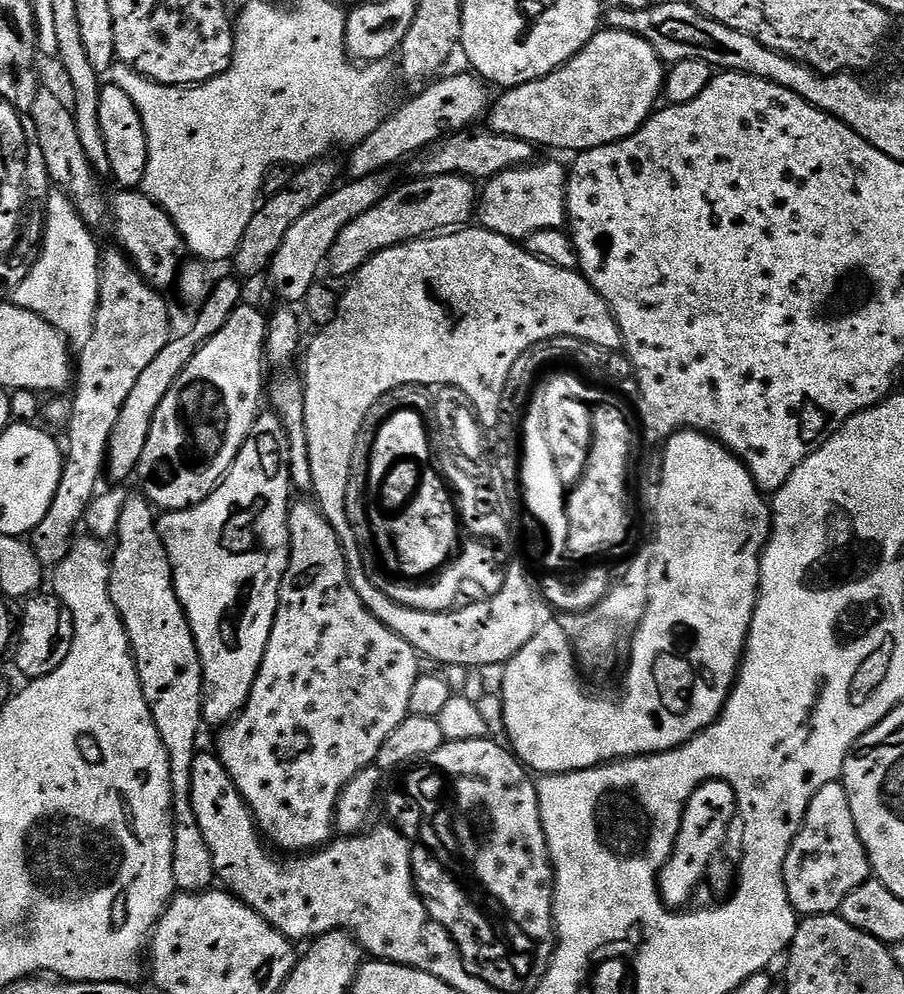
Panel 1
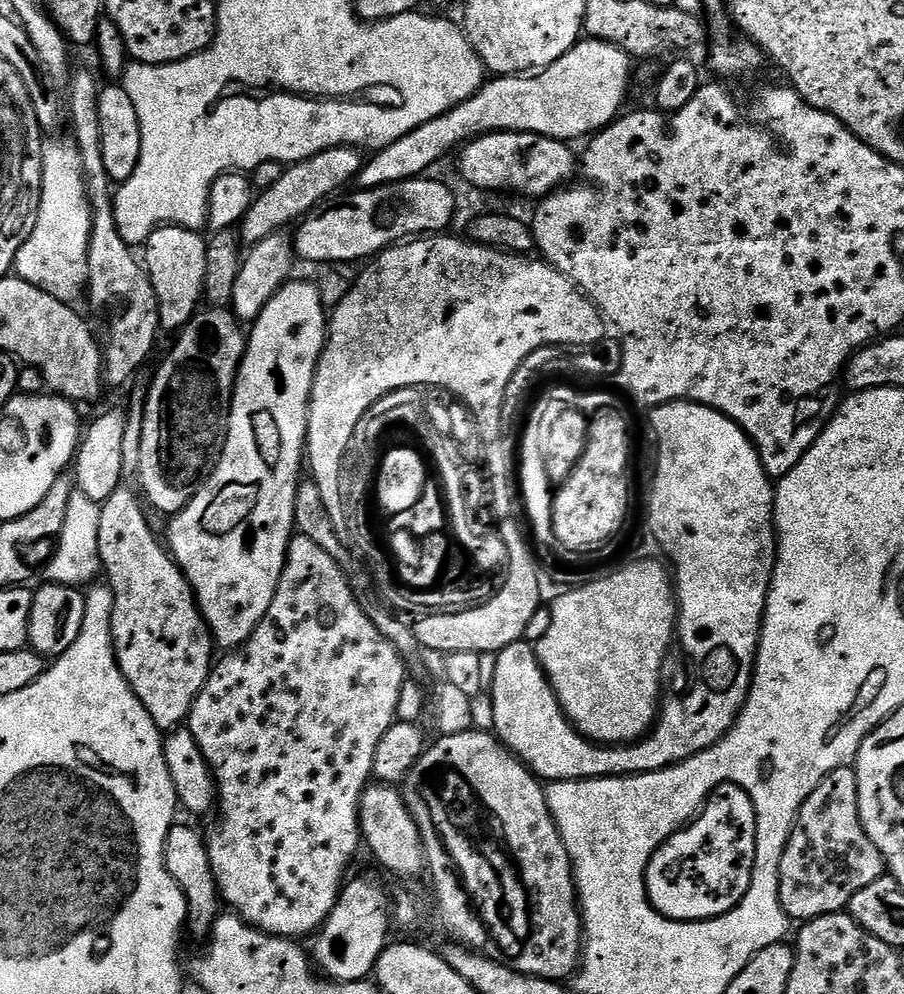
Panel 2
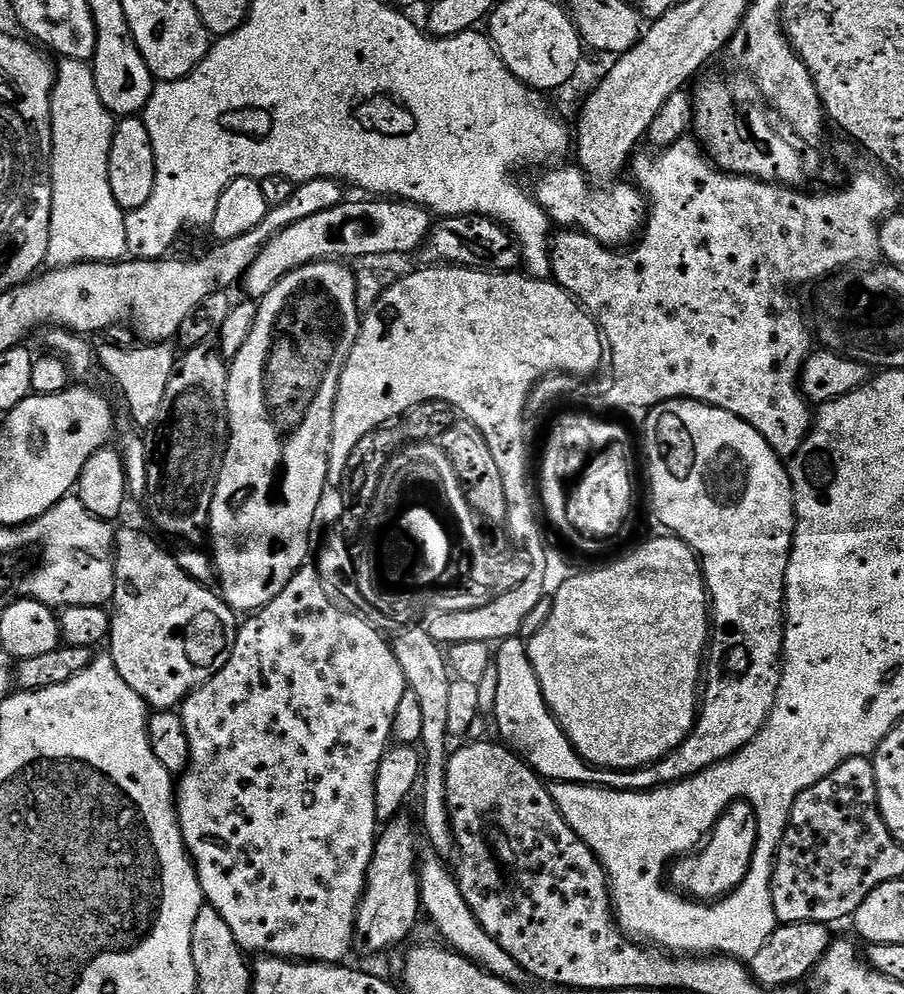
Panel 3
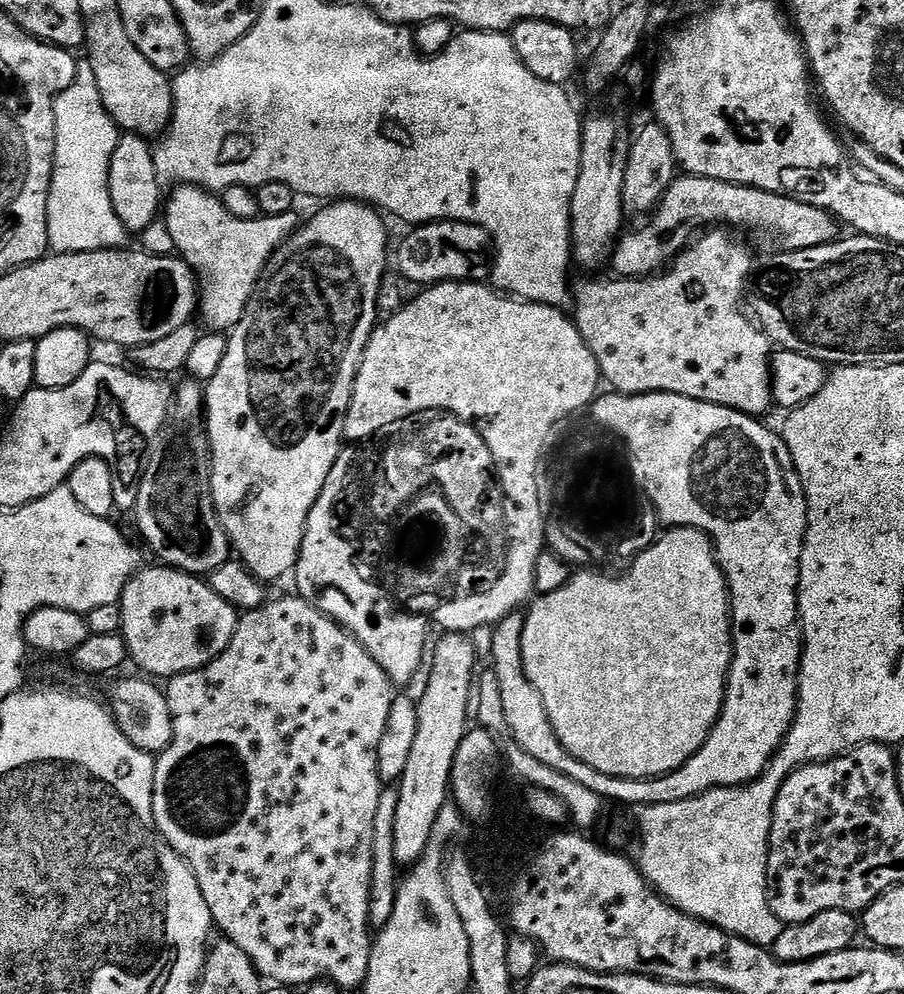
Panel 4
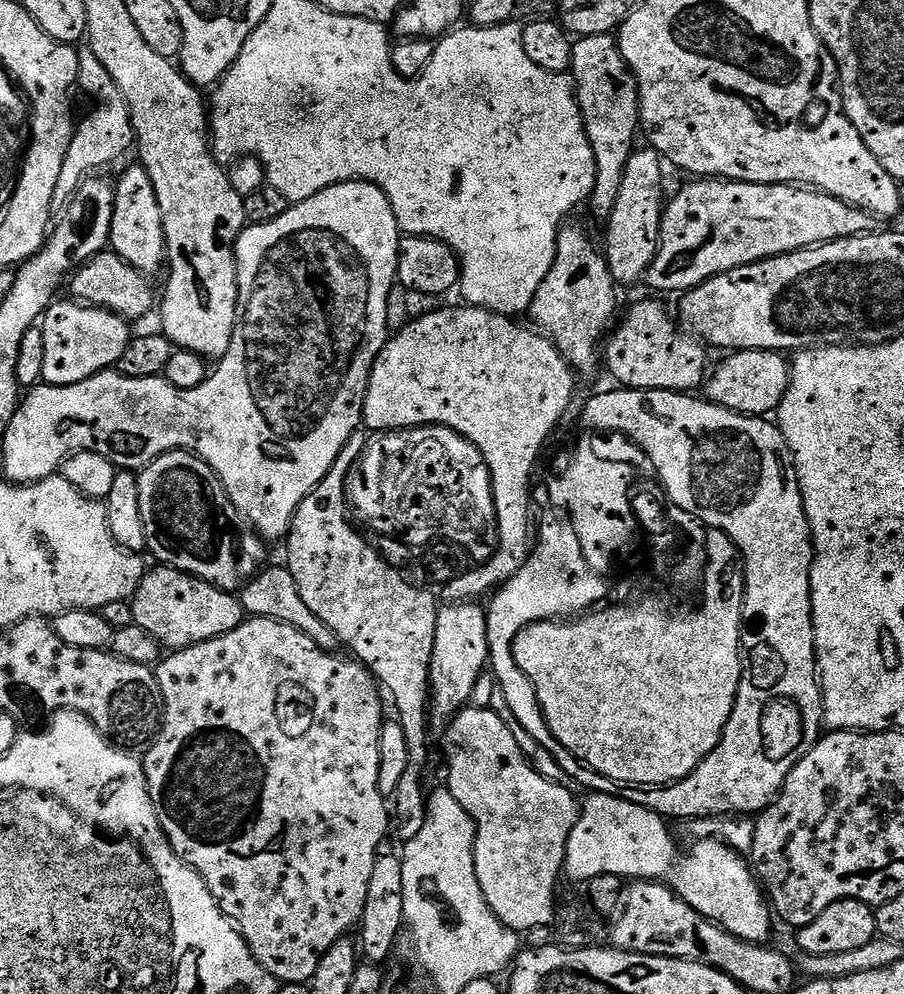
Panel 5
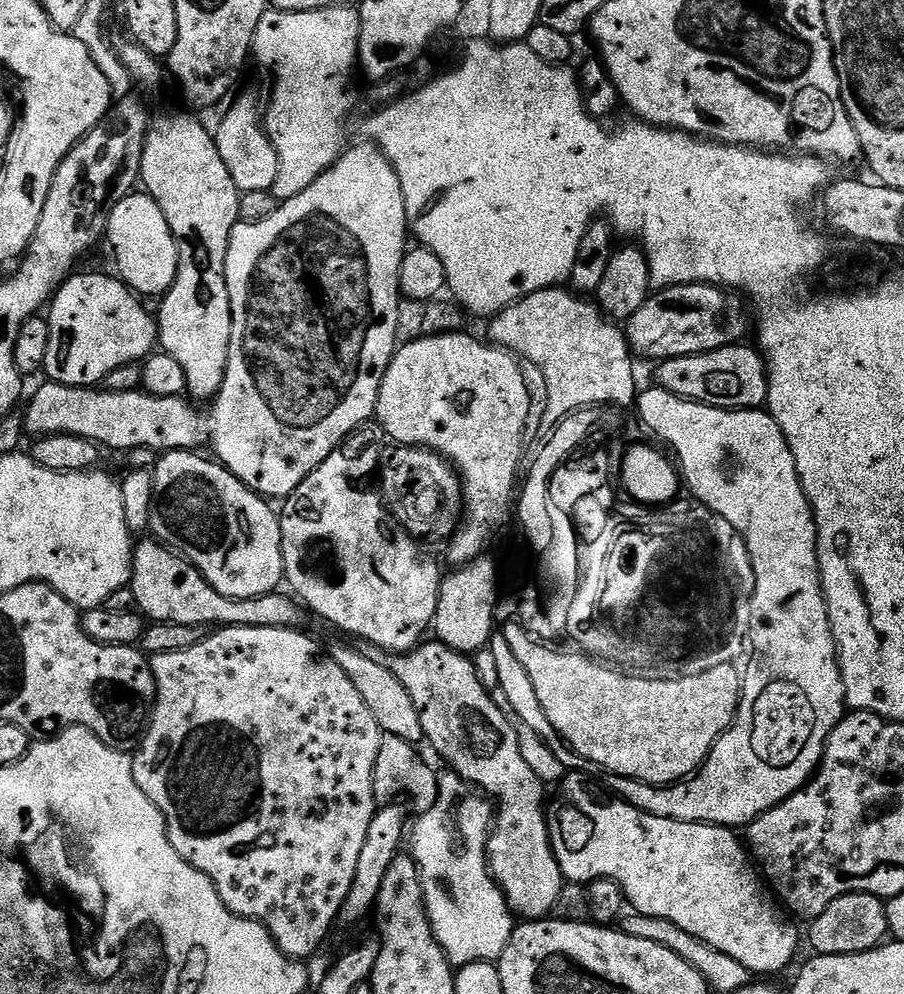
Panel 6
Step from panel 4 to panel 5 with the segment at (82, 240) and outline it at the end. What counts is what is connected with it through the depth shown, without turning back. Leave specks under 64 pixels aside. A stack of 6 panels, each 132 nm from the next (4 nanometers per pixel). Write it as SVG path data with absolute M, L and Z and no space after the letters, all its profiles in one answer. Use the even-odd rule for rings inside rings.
M90 50L80 52L79 83L100 84L100 89L96 92L100 105L81 124L79 121L75 125L70 148L66 150L66 162L62 162L62 175L59 176L56 187L56 198L60 202L67 201L76 193L81 180L88 179L97 170L104 170L107 164L114 163L128 147L131 149L134 144L132 119L124 101L124 93L116 89L116 83L110 78L110 74Z

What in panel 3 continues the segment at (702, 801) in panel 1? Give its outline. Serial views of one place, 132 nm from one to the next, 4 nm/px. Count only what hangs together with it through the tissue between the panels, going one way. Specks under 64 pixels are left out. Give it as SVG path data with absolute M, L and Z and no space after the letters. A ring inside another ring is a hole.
M737 802L725 810L719 822L699 850L685 854L670 868L670 884L675 891L697 901L711 902L734 891L750 870L754 850L758 846L758 818L752 805Z

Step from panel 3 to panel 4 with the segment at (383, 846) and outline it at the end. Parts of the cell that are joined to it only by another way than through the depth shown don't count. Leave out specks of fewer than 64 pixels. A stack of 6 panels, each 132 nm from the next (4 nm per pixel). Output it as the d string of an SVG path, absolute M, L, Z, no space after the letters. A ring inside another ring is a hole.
M449 632L439 637L436 653L431 653L428 672L428 685L424 693L418 696L418 735L414 737L414 746L410 750L410 759L406 762L406 770L400 775L398 787L398 814L395 815L395 858L401 866L415 865L424 857L428 843L434 830L434 822L438 822L438 814L450 800L450 785L454 758L458 754L464 736L470 730L470 709L474 704L474 677L477 675L476 648L467 635L459 632Z

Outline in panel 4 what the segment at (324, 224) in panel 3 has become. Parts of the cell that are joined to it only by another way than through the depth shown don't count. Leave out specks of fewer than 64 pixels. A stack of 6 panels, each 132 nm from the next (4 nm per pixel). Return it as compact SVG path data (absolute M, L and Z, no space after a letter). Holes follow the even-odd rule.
M185 184L177 187L172 197L167 197L166 207L162 216L168 225L170 238L174 238L176 252L192 267L193 272L202 281L202 287L198 292L198 312L204 315L204 320L209 324L209 329L224 334L236 327L237 322L244 317L250 298L256 293L256 286L264 268L268 265L268 259L276 252L281 244L287 242L300 227L301 217L291 211L281 216L265 216L263 214L255 220L238 218L225 206L223 199L217 193L209 192L194 184Z

